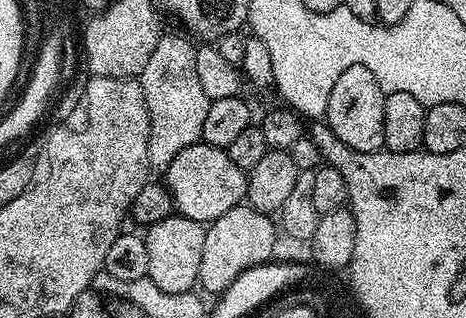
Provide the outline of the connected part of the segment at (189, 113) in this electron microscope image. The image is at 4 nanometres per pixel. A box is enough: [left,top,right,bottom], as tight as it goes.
[137,33,211,172]

